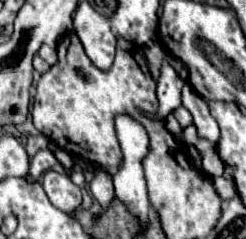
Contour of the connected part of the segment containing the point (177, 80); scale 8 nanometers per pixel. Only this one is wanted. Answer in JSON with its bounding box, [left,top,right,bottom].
[155,64,185,118]

